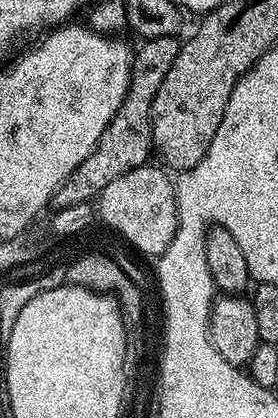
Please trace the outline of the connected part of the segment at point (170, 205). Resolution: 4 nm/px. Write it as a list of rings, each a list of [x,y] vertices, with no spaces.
[[[152,166],[130,169],[130,173],[122,173],[122,177],[110,181],[98,197],[98,219],[136,253],[158,257],[176,232],[176,184],[171,178],[168,180],[167,170]]]

